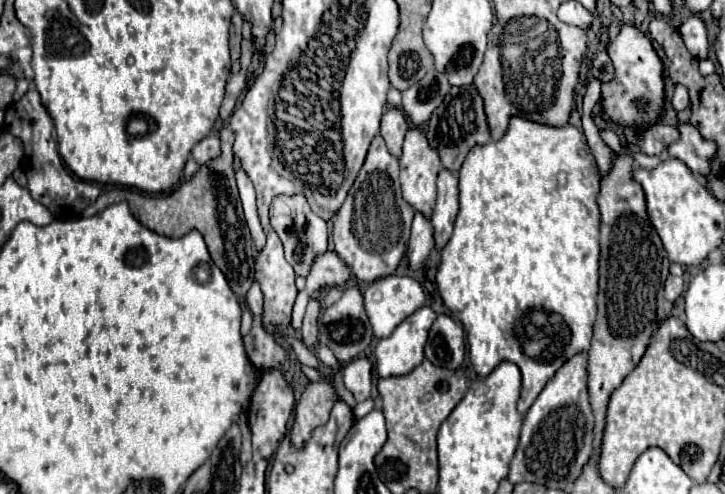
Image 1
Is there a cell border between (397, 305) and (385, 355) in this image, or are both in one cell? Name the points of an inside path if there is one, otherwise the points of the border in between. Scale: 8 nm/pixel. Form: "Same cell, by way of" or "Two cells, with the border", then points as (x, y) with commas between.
Two cells, with the border (376, 341), (392, 335), (394, 329), (404, 319), (407, 319), (414, 311), (427, 304)

